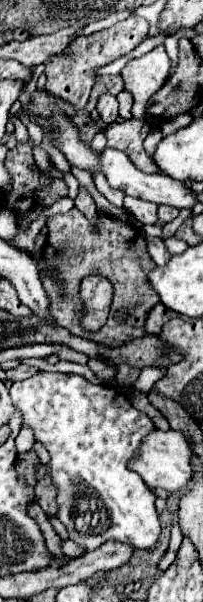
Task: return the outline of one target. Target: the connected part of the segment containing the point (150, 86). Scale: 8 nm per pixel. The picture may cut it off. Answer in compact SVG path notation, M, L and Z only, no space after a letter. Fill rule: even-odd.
M163 44L152 49L140 59L132 59L122 69L126 89L134 95L132 117L146 121L146 99L165 83L171 67L171 60Z

